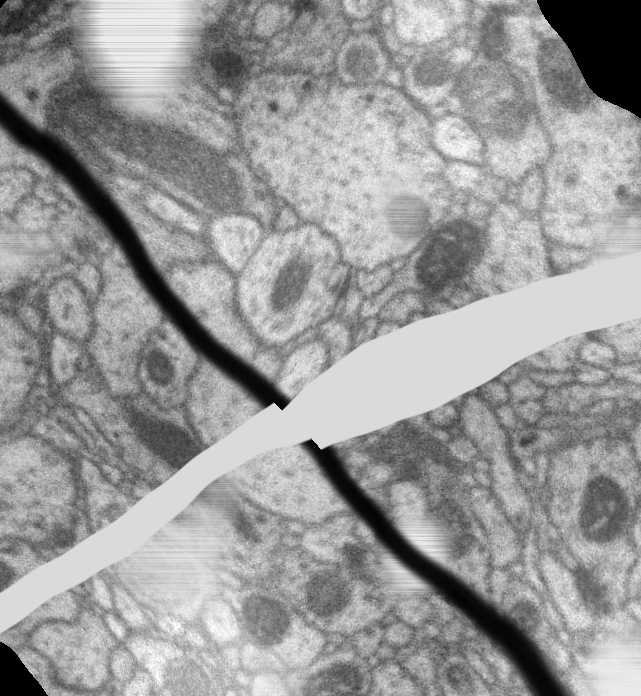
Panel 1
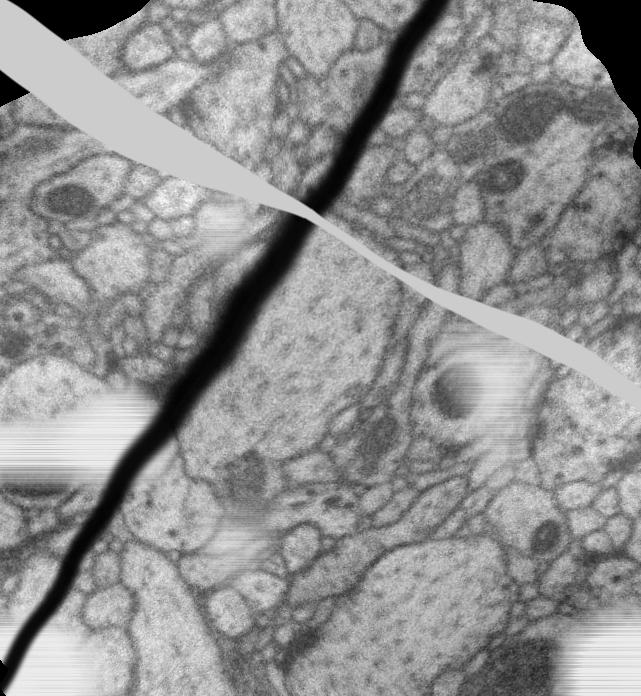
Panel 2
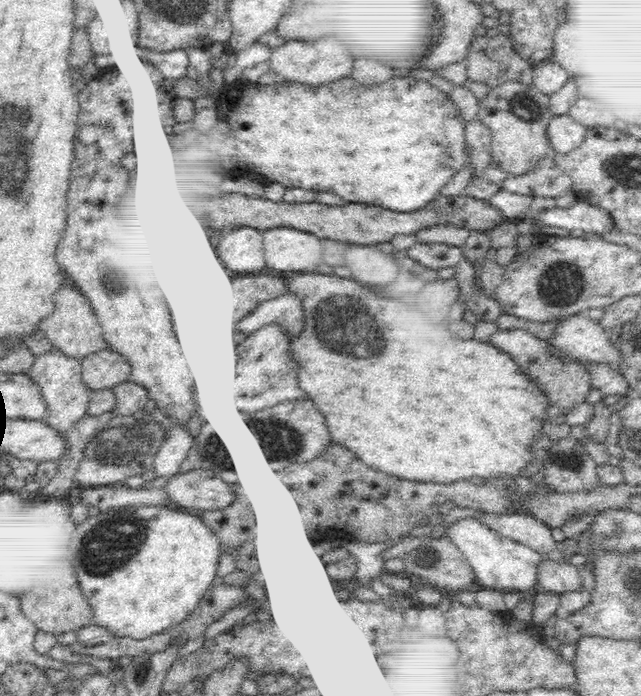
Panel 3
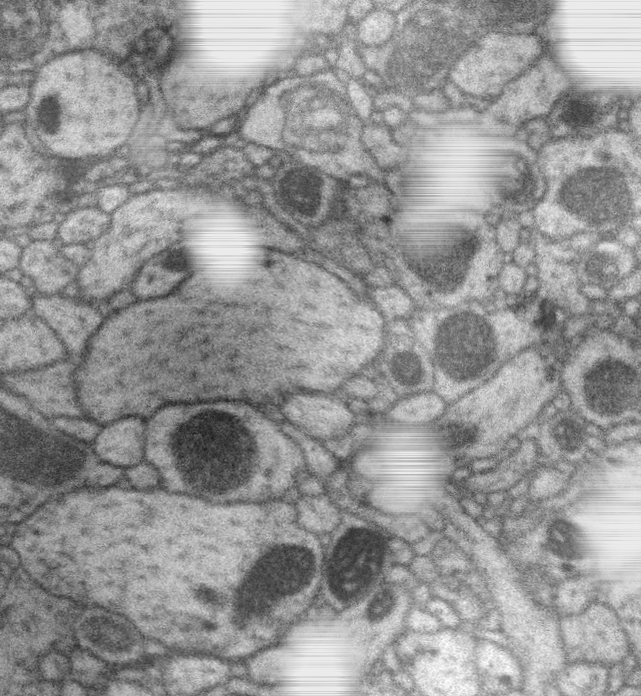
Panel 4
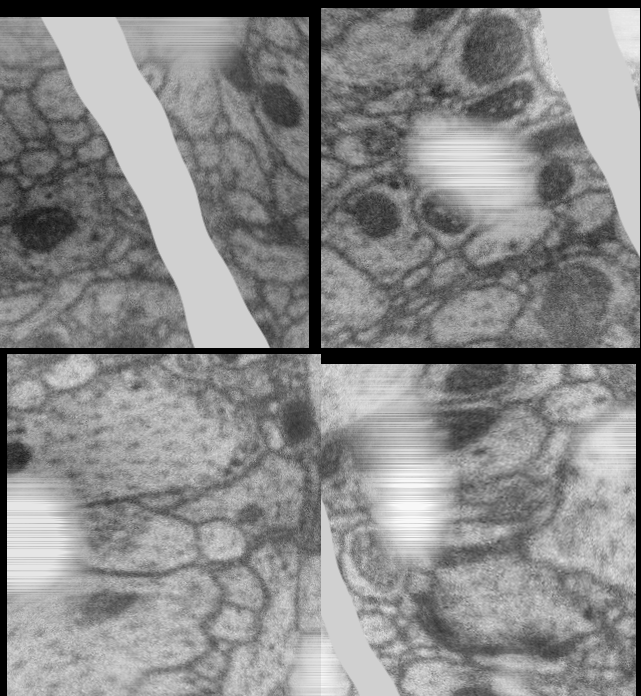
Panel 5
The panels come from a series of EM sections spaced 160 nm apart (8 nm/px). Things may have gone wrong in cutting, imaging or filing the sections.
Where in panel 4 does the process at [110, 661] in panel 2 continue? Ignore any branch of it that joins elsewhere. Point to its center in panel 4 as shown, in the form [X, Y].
[22, 342]

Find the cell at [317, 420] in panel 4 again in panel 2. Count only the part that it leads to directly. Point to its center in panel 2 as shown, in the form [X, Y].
[300, 547]

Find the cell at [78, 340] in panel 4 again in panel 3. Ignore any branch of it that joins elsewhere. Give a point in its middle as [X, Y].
[285, 311]

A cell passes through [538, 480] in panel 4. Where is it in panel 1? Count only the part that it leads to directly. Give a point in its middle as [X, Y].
[576, 616]

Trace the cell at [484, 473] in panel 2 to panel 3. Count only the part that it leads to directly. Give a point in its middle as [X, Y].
[590, 219]

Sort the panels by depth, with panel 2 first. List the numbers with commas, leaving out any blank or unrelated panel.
2, 3, 5, 1, 4

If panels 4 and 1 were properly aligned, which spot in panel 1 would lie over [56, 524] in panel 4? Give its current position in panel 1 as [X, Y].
[256, 122]

